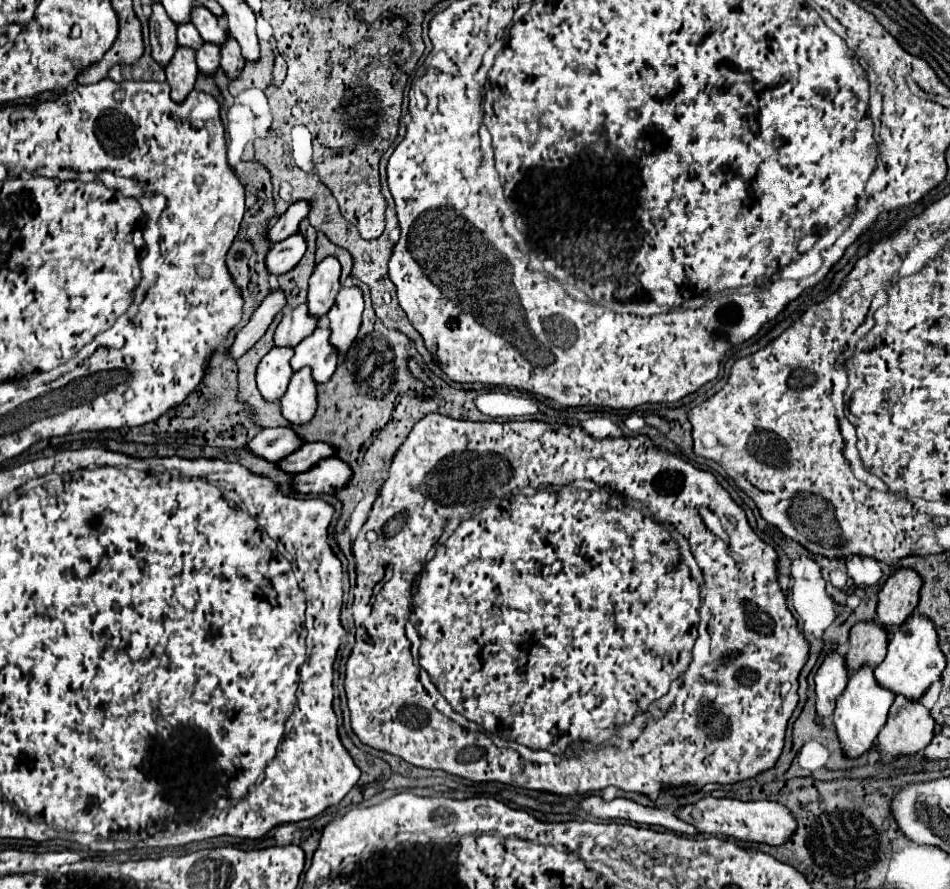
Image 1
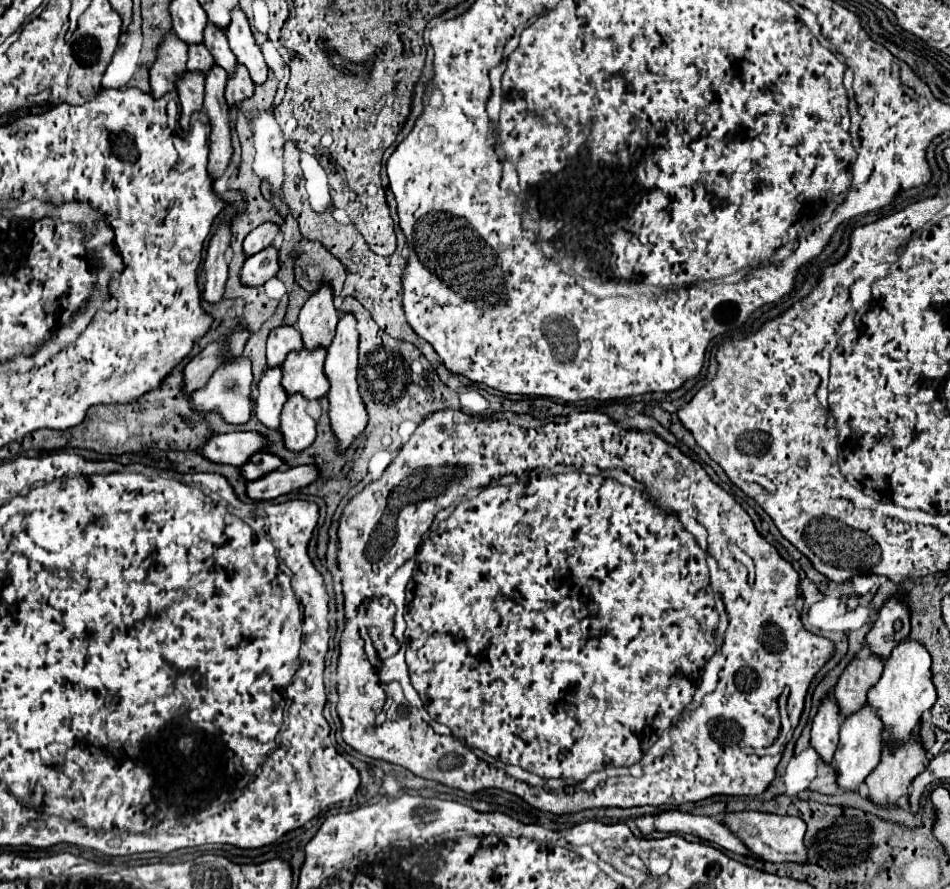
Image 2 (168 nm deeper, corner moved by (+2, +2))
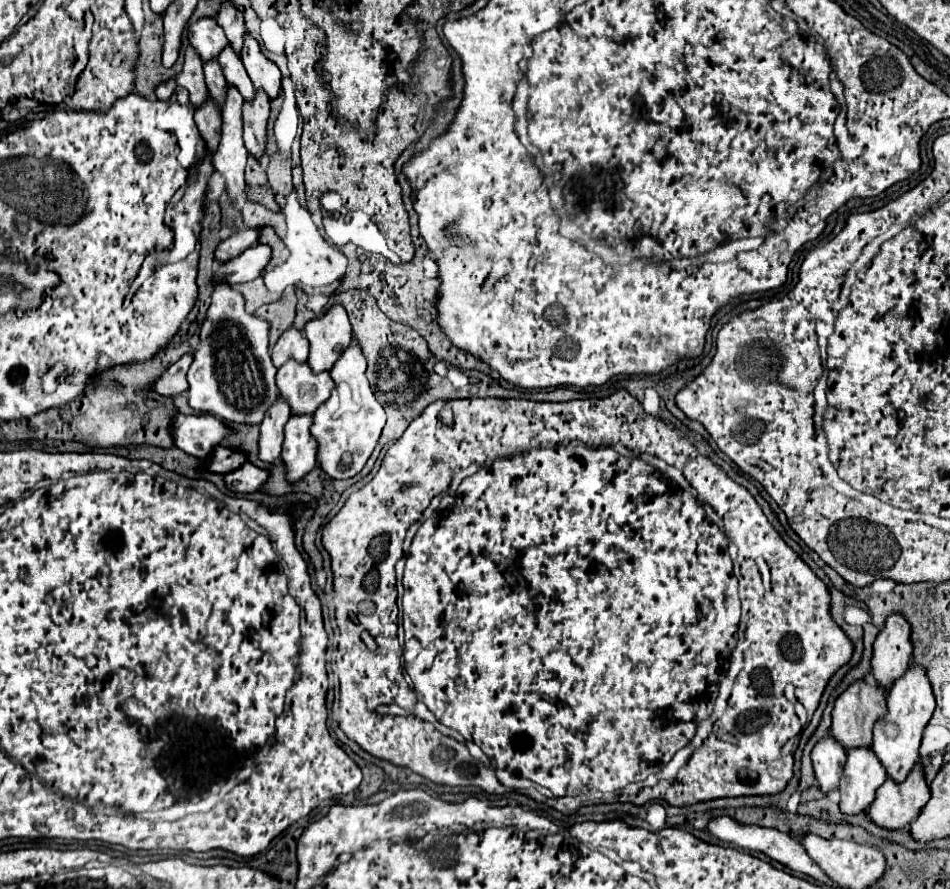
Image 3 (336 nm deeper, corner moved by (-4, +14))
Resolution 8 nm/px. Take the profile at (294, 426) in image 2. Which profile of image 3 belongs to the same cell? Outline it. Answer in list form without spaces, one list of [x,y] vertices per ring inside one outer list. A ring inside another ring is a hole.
[[[293,414],[285,426],[283,460],[287,464],[287,480],[299,480],[313,470],[317,460],[317,440],[311,434],[313,414]]]

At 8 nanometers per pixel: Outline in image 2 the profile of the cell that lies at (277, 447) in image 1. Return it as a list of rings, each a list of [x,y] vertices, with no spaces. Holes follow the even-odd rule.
[[[231,432],[231,434],[217,434],[207,440],[199,454],[215,464],[229,464],[229,466],[243,466],[251,454],[259,452],[267,444],[257,432]]]

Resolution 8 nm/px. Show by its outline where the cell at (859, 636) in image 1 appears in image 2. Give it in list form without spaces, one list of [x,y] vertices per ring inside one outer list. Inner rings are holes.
[[[859,656],[845,668],[833,690],[841,716],[855,714],[867,704],[867,690],[871,690],[871,686],[875,686],[875,682],[881,678],[881,670],[883,662],[875,656]]]

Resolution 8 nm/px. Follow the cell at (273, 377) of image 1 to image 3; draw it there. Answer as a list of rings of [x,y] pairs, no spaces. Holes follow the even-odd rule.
[[[277,396],[269,412],[265,414],[261,422],[261,436],[259,436],[259,456],[265,462],[275,462],[281,458],[281,446],[283,446],[283,428],[291,416],[289,404],[285,404],[285,398]]]

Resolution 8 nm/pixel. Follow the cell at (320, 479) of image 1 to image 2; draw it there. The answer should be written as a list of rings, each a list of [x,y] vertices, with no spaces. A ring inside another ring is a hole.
[[[297,466],[297,468],[281,468],[265,474],[253,482],[247,482],[247,496],[251,500],[275,500],[277,496],[295,492],[307,484],[311,484],[319,472],[315,466]]]

